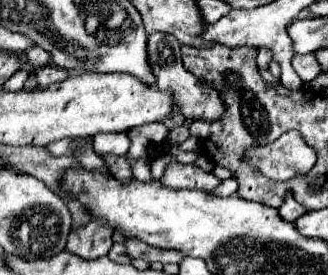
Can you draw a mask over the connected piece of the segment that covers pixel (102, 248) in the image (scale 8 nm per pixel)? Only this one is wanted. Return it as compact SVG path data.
M90 221L82 229L72 229L66 251L82 259L98 259L102 255L108 255L112 247L112 233L114 229L110 229L110 225L106 225L104 221Z

